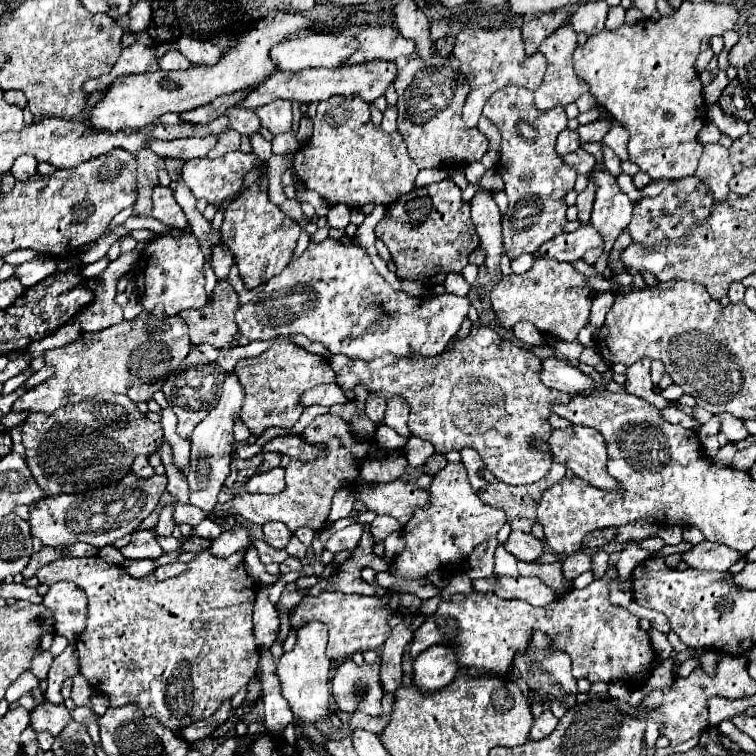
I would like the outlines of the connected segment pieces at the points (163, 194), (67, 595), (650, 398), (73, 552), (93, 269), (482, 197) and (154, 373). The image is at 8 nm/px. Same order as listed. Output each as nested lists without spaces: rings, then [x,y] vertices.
[[[156,186],[154,188],[154,194],[152,194],[152,216],[158,218],[160,222],[168,224],[168,226],[178,228],[178,230],[182,230],[188,224],[182,208],[174,200],[172,188],[164,188],[164,186]]]
[[[58,582],[44,596],[44,606],[54,612],[58,634],[74,642],[86,626],[86,594],[74,582]]]
[[[644,358],[636,364],[632,364],[626,372],[626,384],[624,384],[626,392],[628,394],[634,394],[634,396],[640,396],[644,398],[646,402],[654,404],[656,408],[670,408],[672,402],[666,400],[664,396],[660,396],[654,386],[652,386],[652,380],[650,380],[650,360]]]
[[[78,542],[78,544],[72,544],[72,546],[66,546],[64,548],[68,556],[94,556],[98,554],[98,548],[90,546],[90,544],[84,544],[84,542]]]
[[[104,256],[102,259],[98,260],[93,264],[83,265],[82,268],[82,276],[85,278],[93,278],[97,277],[100,273],[102,273],[109,265],[110,260],[107,256]]]
[[[476,192],[470,206],[472,206],[472,220],[480,236],[480,248],[486,252],[484,266],[492,276],[496,276],[500,272],[500,258],[504,252],[500,210],[492,200],[490,192]]]
[[[156,306],[152,312],[144,310],[136,320],[132,322],[122,322],[116,324],[112,328],[106,330],[98,330],[98,332],[82,332],[80,338],[64,348],[56,348],[56,350],[48,350],[44,352],[46,356],[46,364],[54,366],[56,372],[44,380],[40,386],[32,388],[30,392],[26,392],[22,398],[18,398],[14,402],[14,412],[54,412],[62,406],[68,404],[76,404],[78,400],[86,400],[90,396],[96,396],[98,392],[120,392],[126,394],[132,402],[148,402],[152,398],[152,394],[156,390],[162,388],[162,384],[166,382],[166,378],[180,366],[180,362],[188,356],[190,352],[190,338],[186,332],[186,322],[180,316],[168,316],[164,312],[162,306]]]

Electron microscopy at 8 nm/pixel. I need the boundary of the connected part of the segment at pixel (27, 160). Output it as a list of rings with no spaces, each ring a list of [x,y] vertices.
[[[20,156],[16,162],[14,162],[14,168],[10,170],[14,174],[16,180],[28,180],[36,174],[36,168],[38,168],[38,160],[34,156]]]

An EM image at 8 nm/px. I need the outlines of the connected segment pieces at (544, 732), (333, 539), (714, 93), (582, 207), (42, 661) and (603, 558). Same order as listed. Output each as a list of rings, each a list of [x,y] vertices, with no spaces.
[[[542,712],[540,718],[534,720],[534,726],[530,730],[530,740],[542,740],[544,736],[550,736],[550,732],[556,728],[558,720],[552,712]]]
[[[352,524],[348,528],[342,528],[342,530],[338,530],[336,534],[330,536],[330,540],[326,542],[326,550],[334,552],[334,554],[342,552],[342,550],[352,550],[352,548],[358,546],[360,536],[362,536],[360,524]]]
[[[720,71],[715,80],[702,89],[702,96],[706,104],[718,102],[722,91],[729,84],[726,71]]]
[[[590,178],[588,182],[588,188],[578,194],[578,200],[576,200],[576,208],[578,208],[578,220],[582,224],[586,224],[590,220],[590,208],[592,208],[592,202],[594,202],[594,182]]]
[[[38,648],[36,654],[34,654],[34,662],[32,662],[32,674],[34,674],[36,678],[40,678],[40,680],[46,678],[52,660],[54,660],[54,656],[52,656],[48,650]]]
[[[600,550],[592,556],[592,574],[594,574],[594,578],[602,578],[602,574],[606,574],[608,566],[610,566],[608,564],[608,552]]]

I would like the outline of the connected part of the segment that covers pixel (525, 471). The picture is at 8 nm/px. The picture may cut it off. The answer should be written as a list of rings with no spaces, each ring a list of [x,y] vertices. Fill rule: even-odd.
[[[490,326],[472,328],[470,334],[462,340],[454,340],[450,348],[444,348],[438,356],[422,356],[418,352],[408,352],[406,356],[394,356],[390,352],[382,354],[376,360],[352,360],[348,356],[332,356],[330,364],[336,372],[336,382],[344,390],[352,390],[356,384],[364,384],[370,392],[382,392],[388,400],[394,394],[402,394],[410,402],[410,432],[414,436],[428,440],[434,444],[436,452],[446,454],[450,450],[462,450],[464,446],[472,446],[480,452],[484,464],[506,484],[532,484],[538,482],[550,470],[550,454],[538,452],[530,446],[530,438],[538,436],[548,440],[552,426],[546,418],[552,414],[550,404],[564,404],[570,402],[570,394],[546,388],[538,380],[538,364],[530,350],[512,344],[508,338],[502,338]]]

